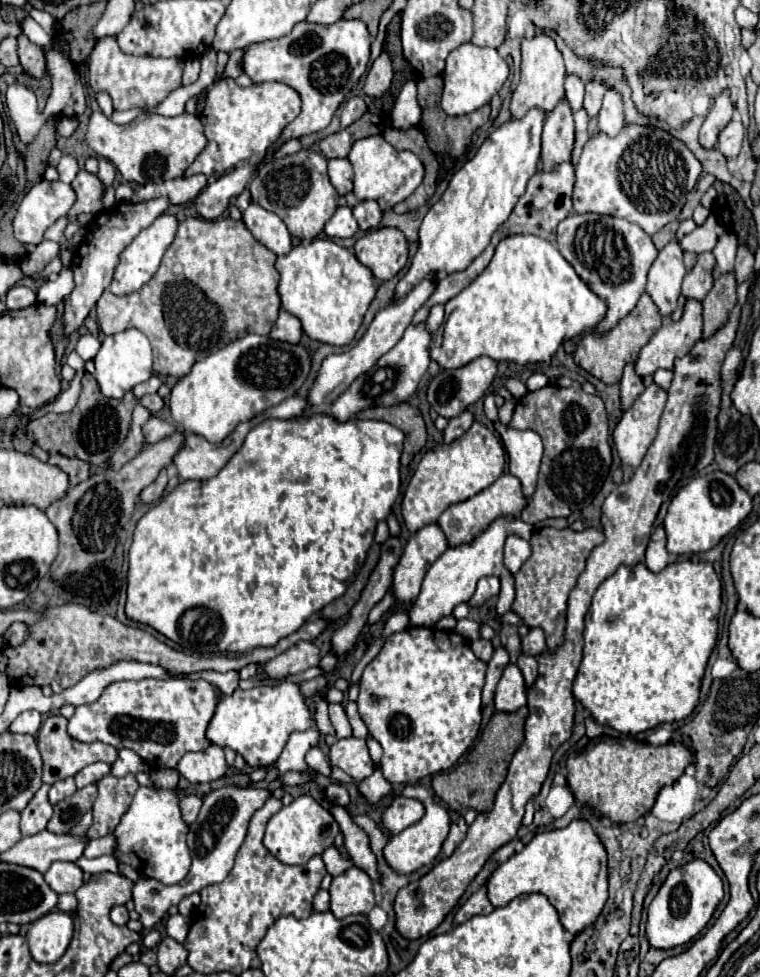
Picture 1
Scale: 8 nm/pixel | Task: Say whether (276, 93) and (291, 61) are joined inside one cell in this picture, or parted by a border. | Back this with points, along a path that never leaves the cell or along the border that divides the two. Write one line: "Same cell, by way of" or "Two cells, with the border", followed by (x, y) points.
Two cells, with the border (253, 83), (261, 84), (262, 82), (278, 81), (292, 86), (300, 94), (301, 112), (293, 122), (290, 122), (284, 128), (281, 135), (282, 140)

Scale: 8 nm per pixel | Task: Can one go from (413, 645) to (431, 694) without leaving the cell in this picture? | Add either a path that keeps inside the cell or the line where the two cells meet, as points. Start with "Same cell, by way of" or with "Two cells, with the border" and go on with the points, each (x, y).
Same cell, by way of (425, 684)

